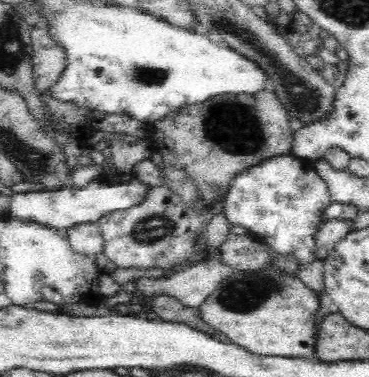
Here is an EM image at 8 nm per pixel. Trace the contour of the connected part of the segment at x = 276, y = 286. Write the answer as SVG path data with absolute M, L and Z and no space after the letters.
M270 263L262 270L236 271L220 283L216 290L199 306L204 322L224 333L232 343L240 345L244 350L264 357L300 358L312 356L316 352L316 336L318 336L320 310L319 296L311 287L296 278L296 274L288 274L279 270L276 264Z

